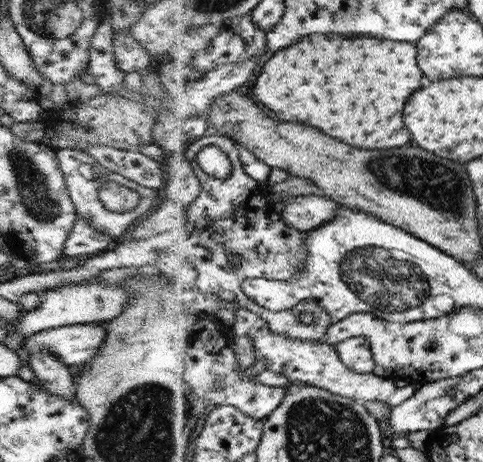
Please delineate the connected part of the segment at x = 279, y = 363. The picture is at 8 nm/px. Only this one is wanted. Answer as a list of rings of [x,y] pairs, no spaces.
[[[237,307],[237,319],[233,326],[235,335],[253,339],[258,348],[258,361],[266,360],[270,364],[268,370],[282,373],[294,384],[314,385],[330,389],[348,398],[360,401],[363,404],[370,401],[382,401],[393,408],[410,400],[418,391],[419,384],[412,382],[405,387],[398,387],[394,381],[375,373],[360,373],[348,368],[341,360],[337,346],[316,340],[302,340],[284,335],[278,335],[270,329],[267,321],[252,310]]]

